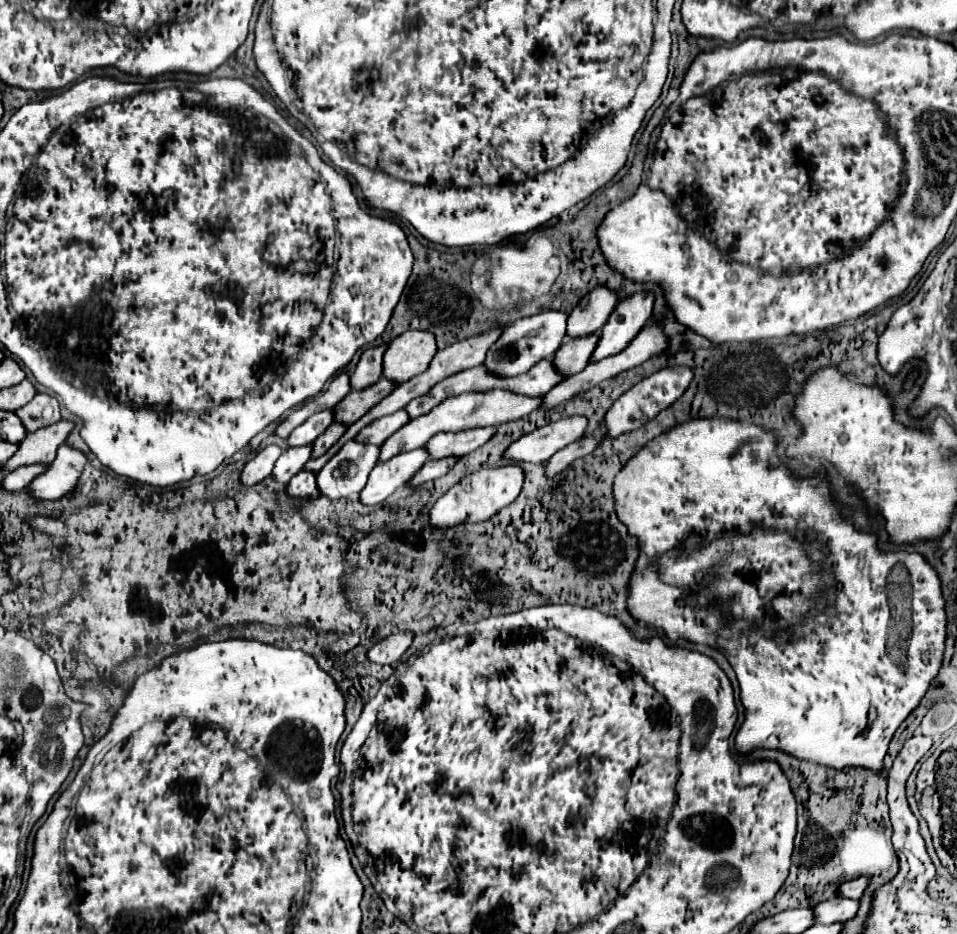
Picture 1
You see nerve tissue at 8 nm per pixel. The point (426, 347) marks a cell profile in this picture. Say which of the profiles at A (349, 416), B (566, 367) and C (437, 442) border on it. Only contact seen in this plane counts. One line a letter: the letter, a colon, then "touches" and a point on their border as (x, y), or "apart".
A: touches (390, 379)
B: apart
C: apart

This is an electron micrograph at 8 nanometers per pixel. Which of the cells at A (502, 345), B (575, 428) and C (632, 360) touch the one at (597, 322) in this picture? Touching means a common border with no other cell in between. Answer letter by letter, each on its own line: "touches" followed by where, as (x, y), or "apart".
A: touches (566, 325)
B: apart
C: apart

